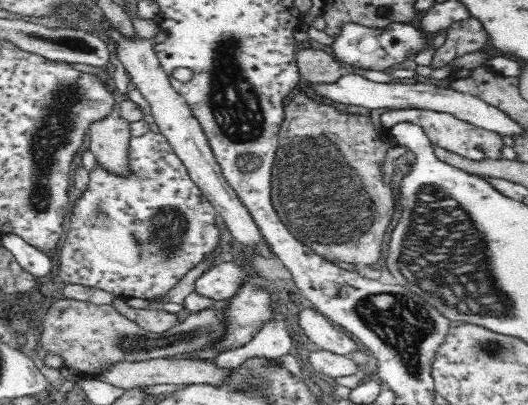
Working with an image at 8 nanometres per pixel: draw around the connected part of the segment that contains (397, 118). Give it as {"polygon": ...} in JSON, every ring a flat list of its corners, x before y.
{"polygon":[[403,109,403,111,387,111,381,117,381,125,391,129,393,125,401,123,401,121,411,121,415,125,421,125,425,129,425,133,429,135,429,139,433,141,433,145,443,147,449,153,455,153,467,161,473,163,483,163,483,161,505,161,503,159,503,149,505,149,505,141,501,135,473,127,465,121,459,121,455,117,451,117,449,113,433,113,433,111,423,111,423,109]]}

